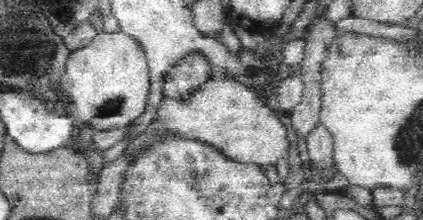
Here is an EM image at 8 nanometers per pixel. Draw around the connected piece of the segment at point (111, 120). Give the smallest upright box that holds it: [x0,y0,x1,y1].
[60,32,151,130]

